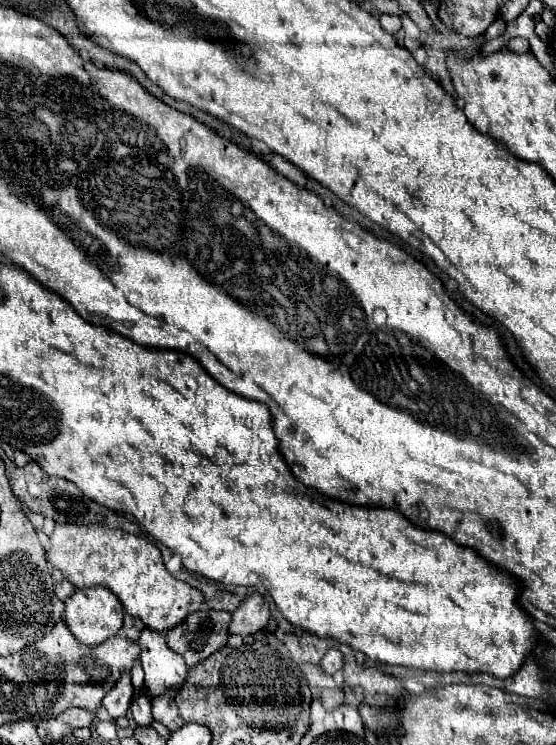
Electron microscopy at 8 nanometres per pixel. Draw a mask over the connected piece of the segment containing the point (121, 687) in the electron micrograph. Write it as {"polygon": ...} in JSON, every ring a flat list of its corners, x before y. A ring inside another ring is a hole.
{"polygon":[[124,671,116,681,116,685,110,689,110,693,104,697,104,707,114,721,128,713,128,701,132,701,132,693,134,693,134,687,132,687,130,673]]}

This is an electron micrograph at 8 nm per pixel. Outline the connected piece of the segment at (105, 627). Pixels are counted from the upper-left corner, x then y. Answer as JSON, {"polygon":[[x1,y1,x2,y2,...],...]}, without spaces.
{"polygon":[[106,587,78,589,72,597,64,601,64,605,66,605,66,625,72,631,72,635,84,645,98,645,108,637,114,637,122,629,124,607,120,605,118,597]]}

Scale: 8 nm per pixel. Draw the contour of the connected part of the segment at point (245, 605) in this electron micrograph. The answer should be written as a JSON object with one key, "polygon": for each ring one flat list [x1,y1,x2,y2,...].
{"polygon":[[250,595,242,601,242,605,232,613,232,623,228,627,230,635,252,635,256,631,260,631,270,619,270,611,268,611,268,603,258,595]]}

